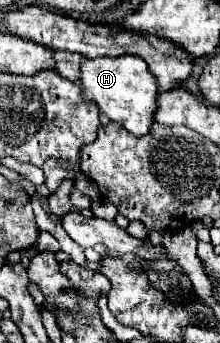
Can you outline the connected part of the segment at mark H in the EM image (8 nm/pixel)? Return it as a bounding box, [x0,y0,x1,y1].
[81,55,157,137]

